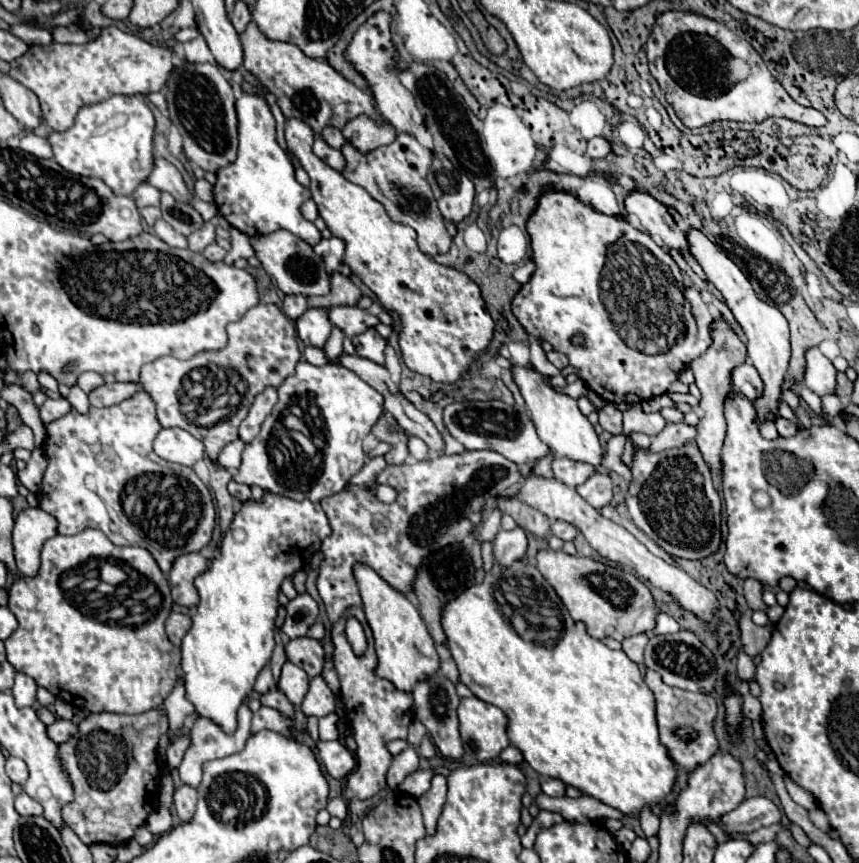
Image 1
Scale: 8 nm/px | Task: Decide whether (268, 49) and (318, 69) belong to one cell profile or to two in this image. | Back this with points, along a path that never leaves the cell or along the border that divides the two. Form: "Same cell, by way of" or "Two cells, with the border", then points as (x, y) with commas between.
Same cell, by way of (294, 55)

